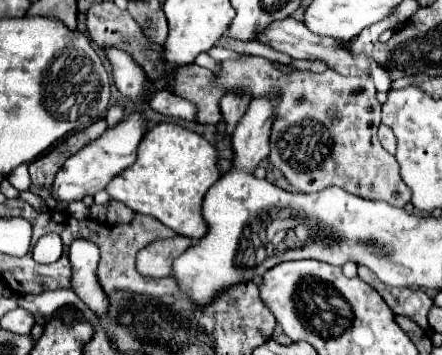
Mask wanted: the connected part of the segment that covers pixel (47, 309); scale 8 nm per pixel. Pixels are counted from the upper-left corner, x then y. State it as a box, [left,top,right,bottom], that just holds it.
[19,289,99,324]

